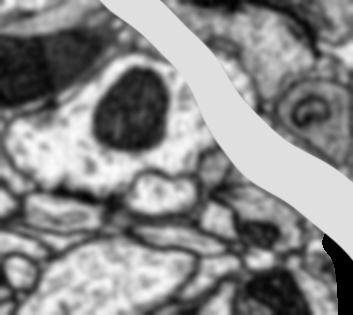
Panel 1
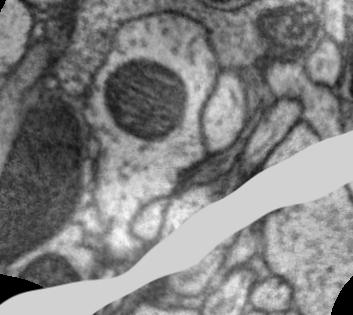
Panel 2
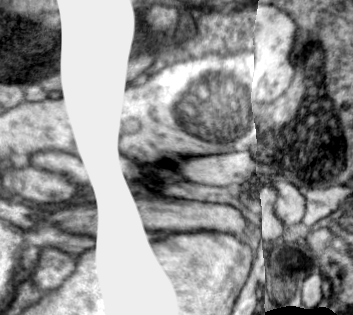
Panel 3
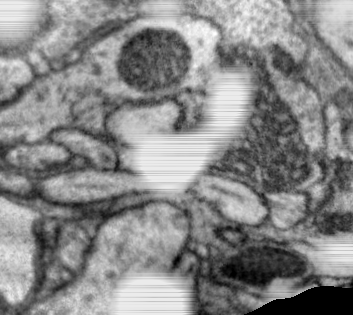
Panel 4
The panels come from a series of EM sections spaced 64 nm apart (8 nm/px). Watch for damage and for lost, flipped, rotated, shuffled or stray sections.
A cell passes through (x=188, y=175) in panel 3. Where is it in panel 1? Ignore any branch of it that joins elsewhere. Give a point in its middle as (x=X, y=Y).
(x=155, y=197)

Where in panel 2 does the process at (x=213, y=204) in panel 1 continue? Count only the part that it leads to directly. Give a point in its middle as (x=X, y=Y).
(x=321, y=108)

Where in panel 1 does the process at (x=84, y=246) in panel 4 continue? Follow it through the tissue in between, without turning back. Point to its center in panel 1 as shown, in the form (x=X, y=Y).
(x=20, y=272)

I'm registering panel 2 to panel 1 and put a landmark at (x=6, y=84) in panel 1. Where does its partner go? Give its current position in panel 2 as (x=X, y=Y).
(x=55, y=190)

